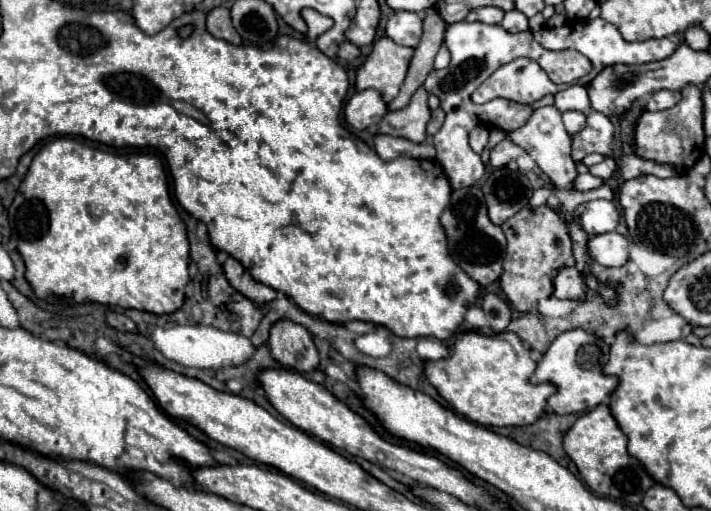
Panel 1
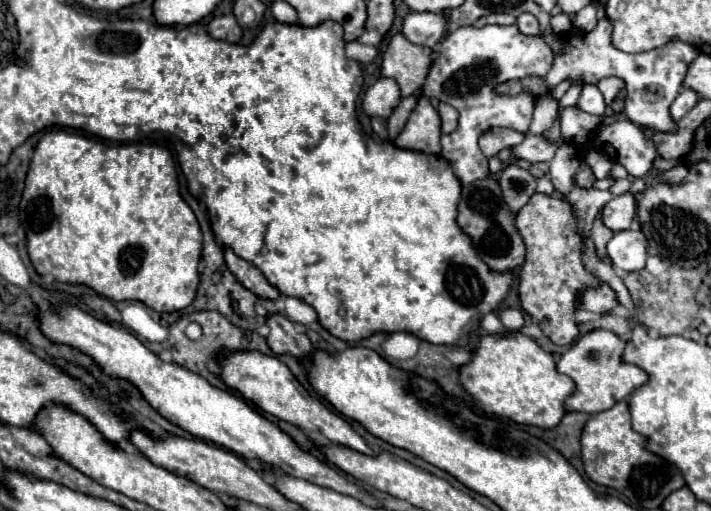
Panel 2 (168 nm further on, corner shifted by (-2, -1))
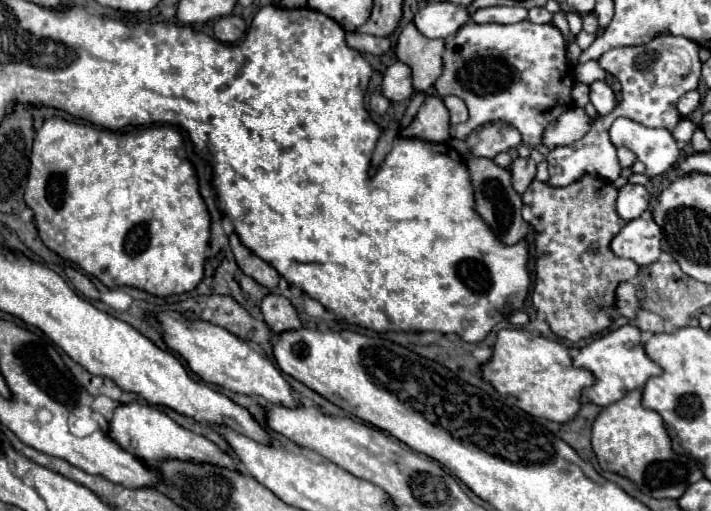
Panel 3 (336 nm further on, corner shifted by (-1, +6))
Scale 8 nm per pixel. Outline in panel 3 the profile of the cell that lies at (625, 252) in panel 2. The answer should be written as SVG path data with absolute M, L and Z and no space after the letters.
M635 218L625 224L625 228L613 238L611 250L619 258L633 260L639 266L655 262L661 254L661 232L653 218Z

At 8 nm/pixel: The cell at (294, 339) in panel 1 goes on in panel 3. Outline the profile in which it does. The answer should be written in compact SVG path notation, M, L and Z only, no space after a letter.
M275 294L265 296L265 300L261 304L261 312L263 312L265 324L269 326L269 330L273 334L301 328L301 320L299 320L295 308L283 296L275 296Z

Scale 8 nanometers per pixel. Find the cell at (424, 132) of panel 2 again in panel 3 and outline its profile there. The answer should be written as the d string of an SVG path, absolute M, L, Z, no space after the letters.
M427 96L425 102L421 104L419 112L411 120L411 124L401 128L399 134L405 136L405 138L419 138L419 140L425 140L425 142L443 142L443 140L449 142L449 112L447 112L443 100L439 96Z

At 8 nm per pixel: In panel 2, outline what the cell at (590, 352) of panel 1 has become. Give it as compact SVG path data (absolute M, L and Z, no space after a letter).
M604 329L590 331L572 343L572 347L562 355L562 359L556 365L558 371L574 379L578 387L576 393L572 393L566 399L566 407L570 411L582 411L590 415L602 413L610 409L614 403L626 399L634 389L638 389L648 381L648 373L644 369L622 361L624 347L626 347L626 341L622 337Z

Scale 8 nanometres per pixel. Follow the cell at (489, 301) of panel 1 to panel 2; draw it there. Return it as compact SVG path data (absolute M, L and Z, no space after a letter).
M504 309L498 315L500 315L500 321L504 323L504 327L508 331L518 331L524 325L524 315L516 309Z

